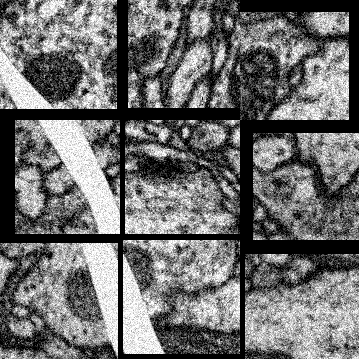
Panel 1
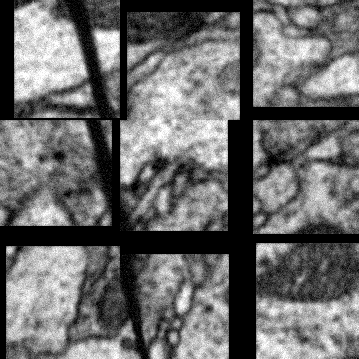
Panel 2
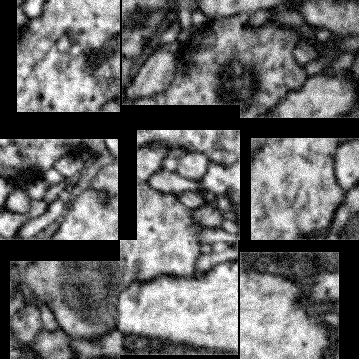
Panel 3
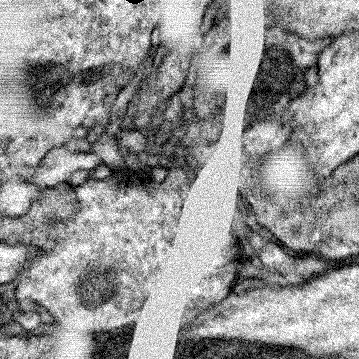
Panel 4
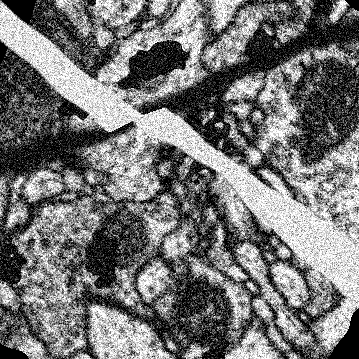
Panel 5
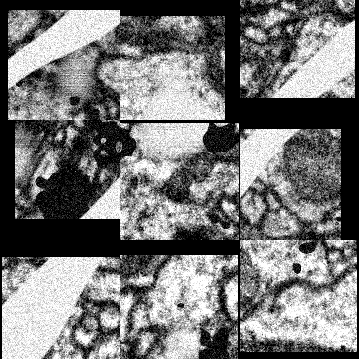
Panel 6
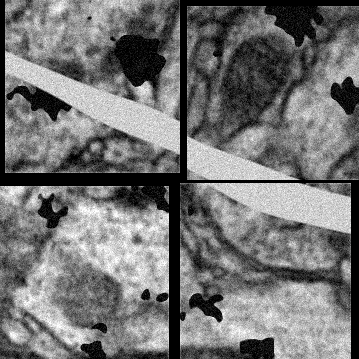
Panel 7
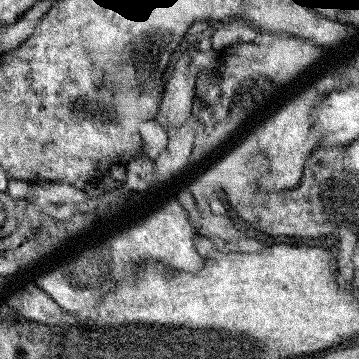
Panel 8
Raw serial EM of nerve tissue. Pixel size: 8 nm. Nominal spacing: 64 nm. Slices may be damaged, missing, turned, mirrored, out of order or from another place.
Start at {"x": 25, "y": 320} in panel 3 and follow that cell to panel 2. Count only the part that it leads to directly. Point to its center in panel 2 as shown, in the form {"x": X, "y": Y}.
{"x": 308, "y": 16}

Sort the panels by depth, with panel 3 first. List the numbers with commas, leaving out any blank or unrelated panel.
3, 6, 8, 7, 1, 4, 5, 2

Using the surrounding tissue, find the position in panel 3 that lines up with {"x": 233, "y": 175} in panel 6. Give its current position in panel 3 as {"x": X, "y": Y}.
{"x": 128, "y": 50}

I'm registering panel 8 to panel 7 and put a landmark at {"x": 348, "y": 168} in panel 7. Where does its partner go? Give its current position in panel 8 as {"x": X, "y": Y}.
{"x": 320, "y": 157}

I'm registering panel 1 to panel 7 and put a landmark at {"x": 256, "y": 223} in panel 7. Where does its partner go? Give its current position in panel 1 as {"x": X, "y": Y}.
{"x": 303, "y": 202}

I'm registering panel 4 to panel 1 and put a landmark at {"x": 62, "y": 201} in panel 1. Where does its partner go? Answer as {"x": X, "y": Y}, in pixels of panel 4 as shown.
{"x": 44, "y": 197}

